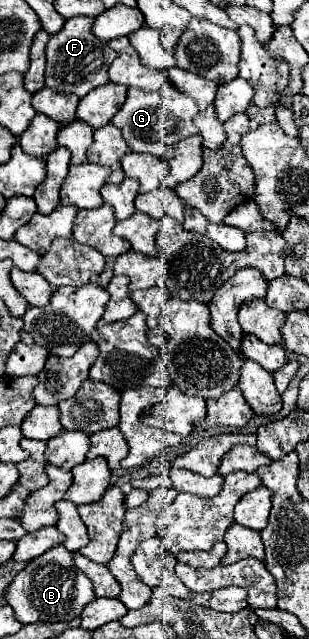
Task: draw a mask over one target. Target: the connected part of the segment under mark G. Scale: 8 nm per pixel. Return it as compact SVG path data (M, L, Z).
M170 82L162 86L158 92L142 92L138 88L128 88L126 102L122 104L120 112L114 114L112 124L122 130L124 140L134 152L150 152L150 144L176 144L182 138L188 138L192 134L198 134L198 128L194 128L194 116L198 114L198 106L194 104L194 98L178 92Z

